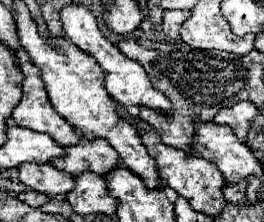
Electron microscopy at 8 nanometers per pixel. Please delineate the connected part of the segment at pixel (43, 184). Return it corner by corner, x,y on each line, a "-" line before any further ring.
23,164
19,166
19,180
31,190
43,192
47,196
65,196
75,188
71,174
57,170
51,164

